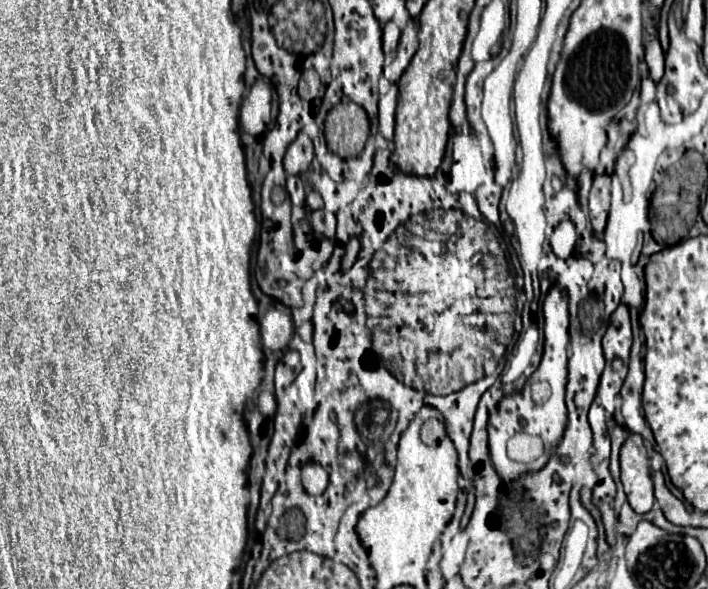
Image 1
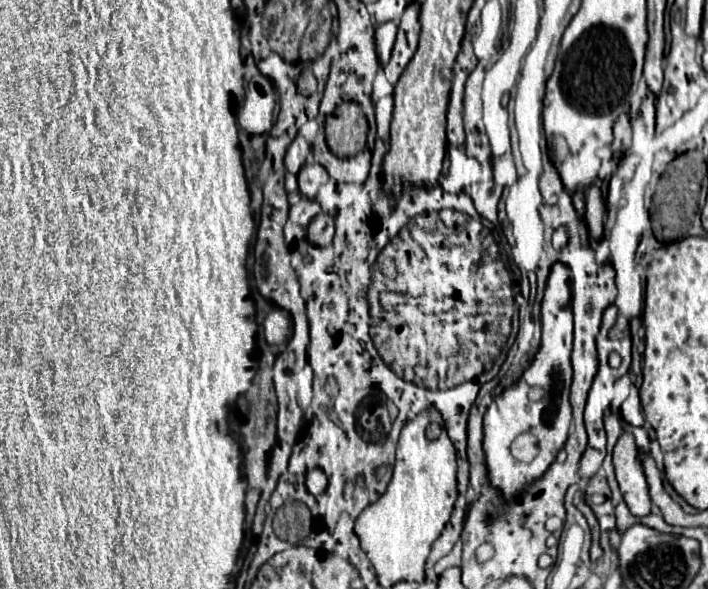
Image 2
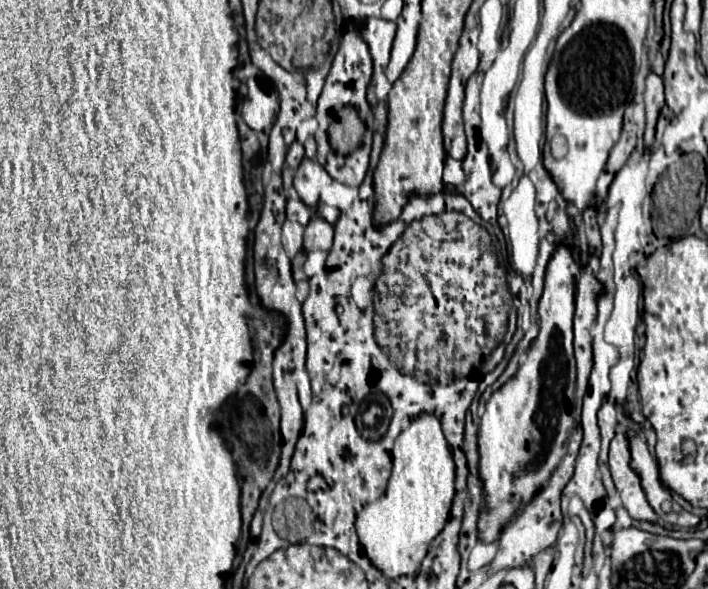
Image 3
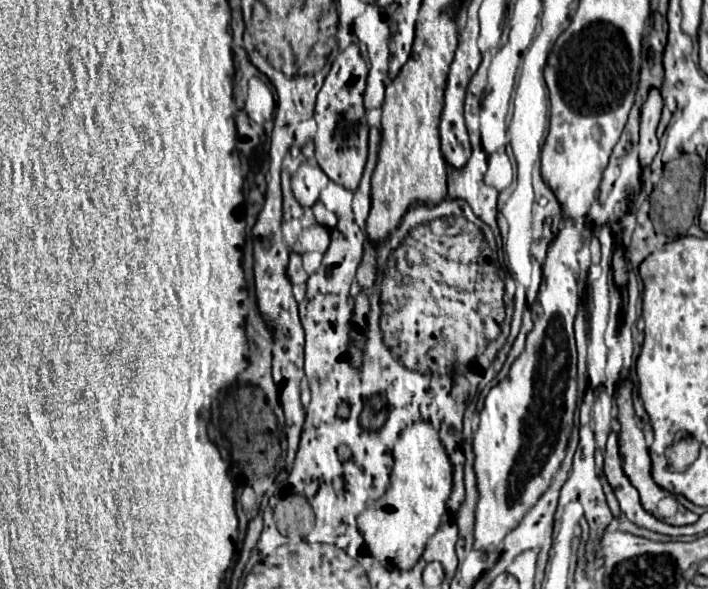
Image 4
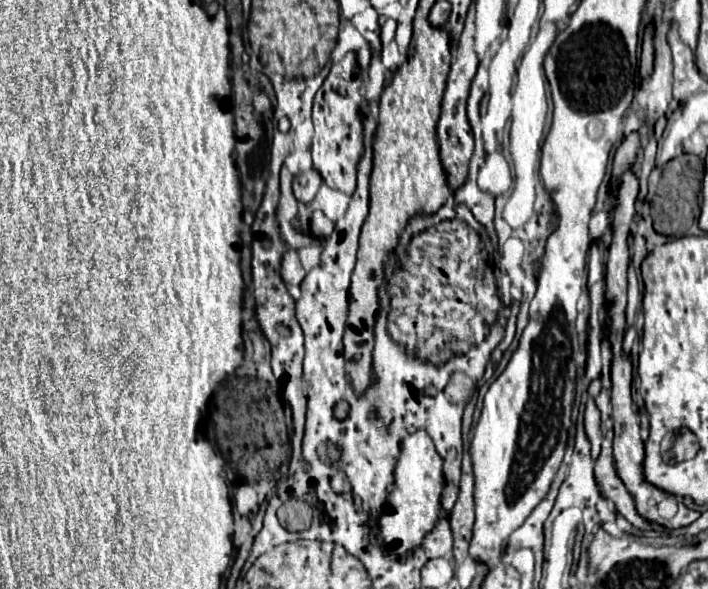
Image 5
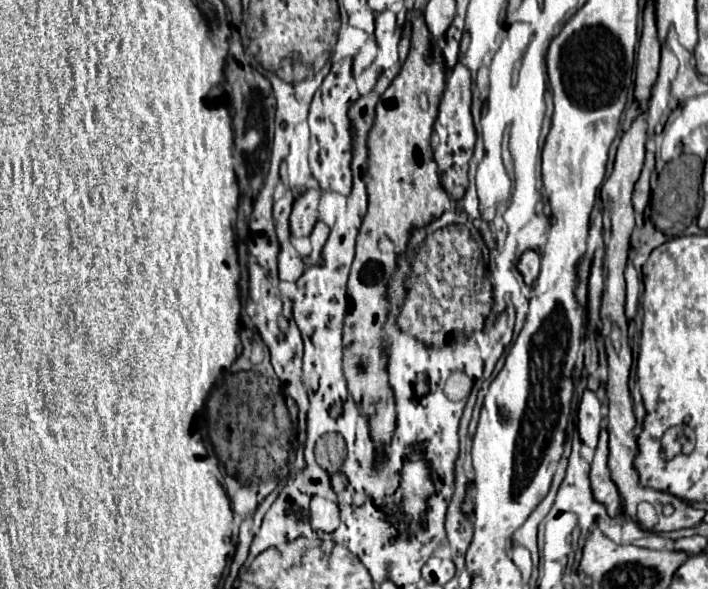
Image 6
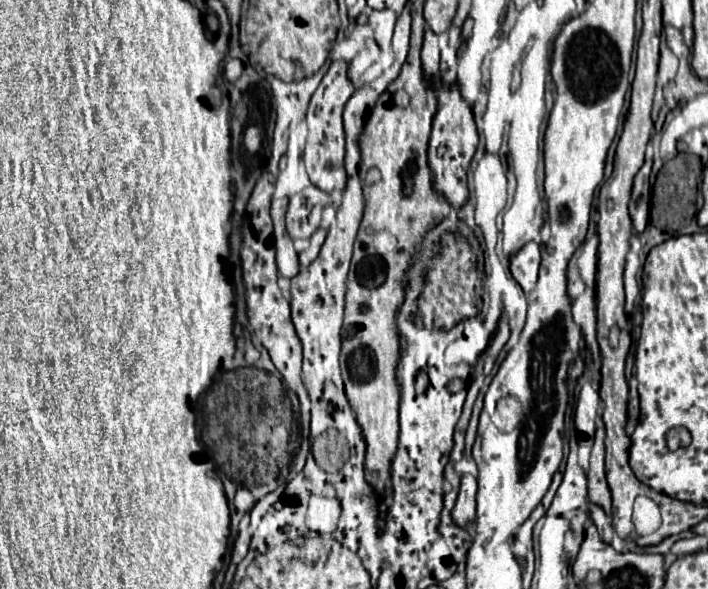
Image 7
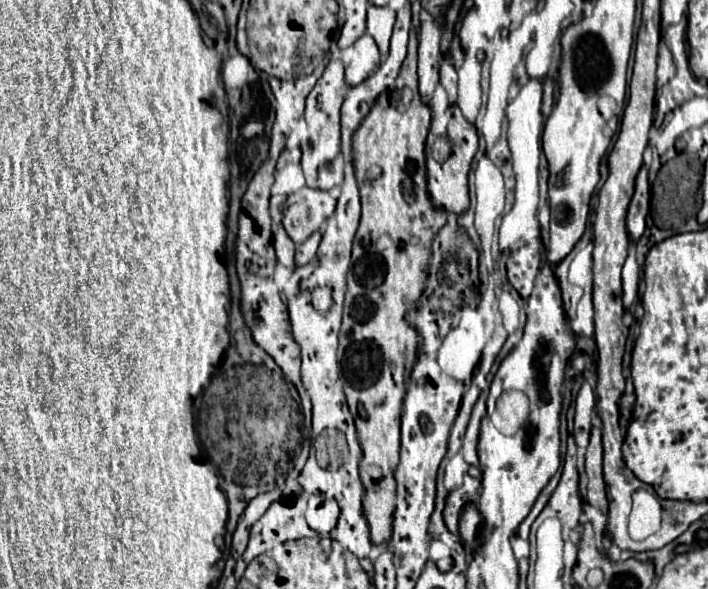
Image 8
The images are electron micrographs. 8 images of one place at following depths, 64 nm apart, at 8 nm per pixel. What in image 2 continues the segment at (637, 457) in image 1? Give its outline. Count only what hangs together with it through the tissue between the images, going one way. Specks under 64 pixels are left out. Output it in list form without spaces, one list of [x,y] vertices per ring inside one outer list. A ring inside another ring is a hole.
[[[624,430],[614,446],[614,474],[616,482],[620,486],[620,492],[624,496],[626,506],[636,518],[648,516],[652,512],[652,502],[648,494],[646,476],[642,470],[642,464],[638,460],[638,446],[634,442],[632,432]]]

